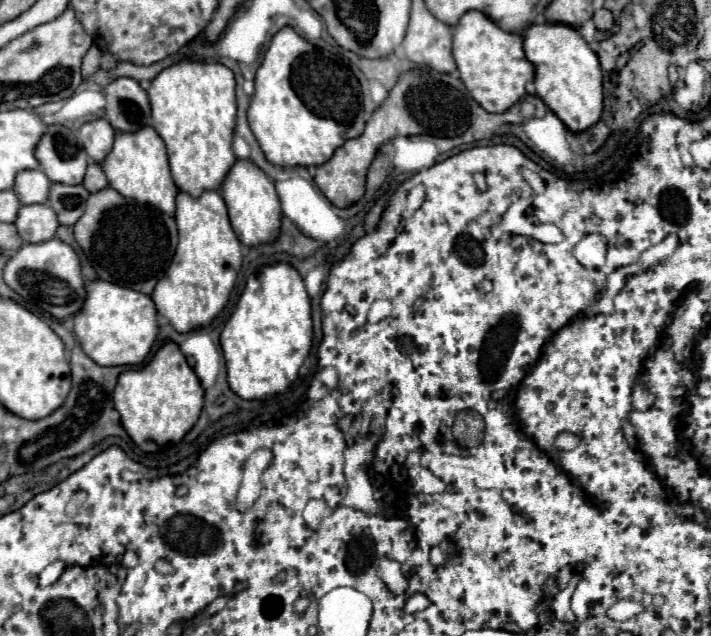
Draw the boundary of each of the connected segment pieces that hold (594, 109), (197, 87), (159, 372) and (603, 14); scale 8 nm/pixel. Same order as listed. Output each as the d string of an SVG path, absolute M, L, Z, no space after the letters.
M530 24L524 34L526 60L534 64L536 94L572 130L582 132L594 126L602 114L602 70L598 56L590 50L580 32L566 24Z
M182 58L164 68L148 88L152 108L152 128L168 148L170 172L178 188L192 196L204 190L218 190L228 164L236 160L232 152L232 132L236 124L234 74L220 62L200 62Z
M166 340L152 360L140 370L122 372L114 388L114 406L120 412L120 422L144 452L156 452L168 442L180 442L196 424L202 404L204 388L178 344L172 340Z
M598 8L592 16L592 22L596 24L598 30L610 30L614 26L614 18L612 18L610 10L606 10L606 8Z

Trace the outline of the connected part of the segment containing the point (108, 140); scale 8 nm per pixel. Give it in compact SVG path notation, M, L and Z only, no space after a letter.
M96 118L92 122L82 124L82 128L78 130L78 136L84 144L84 150L96 160L104 160L104 156L112 150L114 144L114 128L108 124L106 118Z

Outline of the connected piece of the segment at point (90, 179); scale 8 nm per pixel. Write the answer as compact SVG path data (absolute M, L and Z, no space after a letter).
M90 162L82 184L84 184L84 188L88 188L88 192L98 192L100 188L106 188L108 186L108 180L106 180L102 168L96 162Z

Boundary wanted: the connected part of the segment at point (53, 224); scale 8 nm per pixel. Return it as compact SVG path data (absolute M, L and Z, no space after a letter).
M28 204L20 206L14 226L24 242L44 242L56 236L58 220L48 204Z

